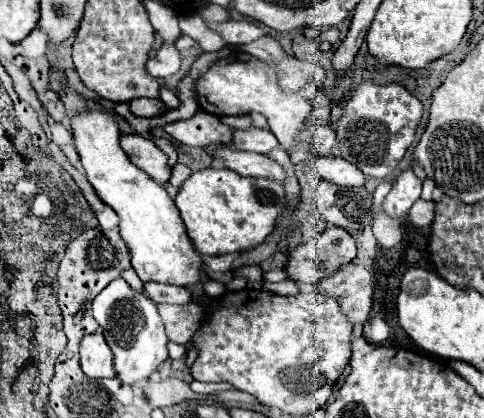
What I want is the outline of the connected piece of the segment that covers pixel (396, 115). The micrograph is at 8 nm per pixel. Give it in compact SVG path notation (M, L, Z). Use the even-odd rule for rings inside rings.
M362 83L346 101L338 121L338 143L342 157L356 165L366 177L384 179L394 173L408 147L414 141L416 127L422 117L422 103L410 95L402 85L376 85Z

